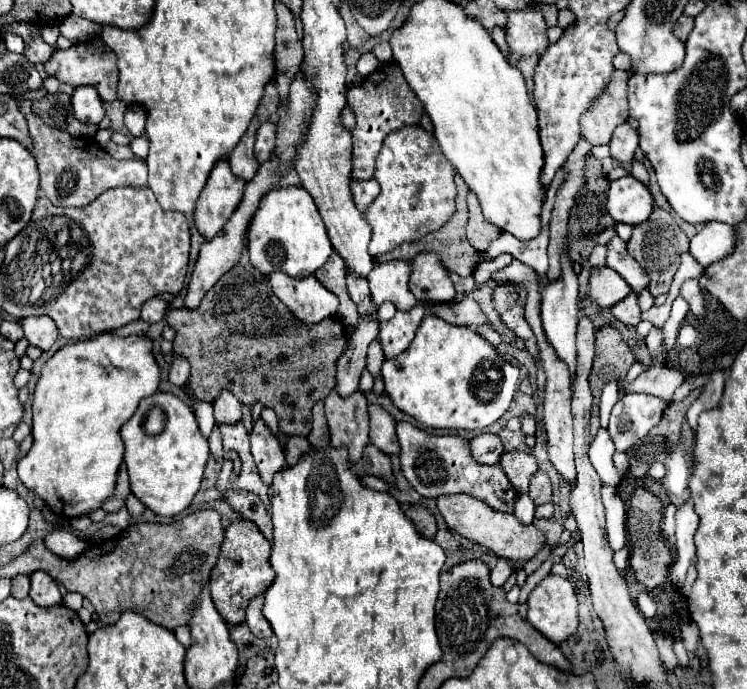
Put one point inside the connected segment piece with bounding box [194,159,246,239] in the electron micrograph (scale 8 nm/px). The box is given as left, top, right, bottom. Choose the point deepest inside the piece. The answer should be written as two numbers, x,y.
223,191

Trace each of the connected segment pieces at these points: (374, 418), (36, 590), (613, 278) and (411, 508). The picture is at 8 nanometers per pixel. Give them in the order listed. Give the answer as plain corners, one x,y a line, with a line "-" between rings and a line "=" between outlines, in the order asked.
374,403
368,405
368,413
370,413
370,441
388,455
400,453
394,429
394,417
386,409
=
36,571
30,575
32,587
30,587
30,597
36,605
40,607
50,607
58,605
62,601
62,593
58,589
58,583
44,571
=
594,267
588,277
588,299
596,301
600,307
612,307
620,299
624,299
632,289
626,281
608,267
=
420,503
408,505
408,507
406,507
406,515
416,523
416,529
418,529
424,537
434,539
438,527
436,527
436,519
434,519
434,515
430,513
428,507
424,507
424,505
420,505

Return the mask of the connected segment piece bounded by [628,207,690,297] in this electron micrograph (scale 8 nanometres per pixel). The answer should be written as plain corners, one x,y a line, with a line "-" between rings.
654,207
648,221
634,227
632,237
628,241
628,253
632,253
632,257
648,271
648,277
650,277
648,291
652,293
652,297
658,297
660,293
668,293
670,281
680,265
680,255
684,251
688,251
688,243
690,241
686,237
686,233
680,229
680,225
676,223
676,219
660,207

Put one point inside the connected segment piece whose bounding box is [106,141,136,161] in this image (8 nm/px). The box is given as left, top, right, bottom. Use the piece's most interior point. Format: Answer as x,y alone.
119,151

